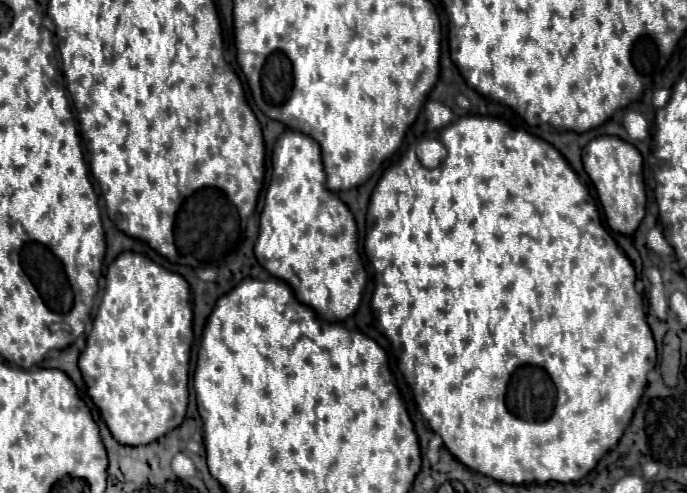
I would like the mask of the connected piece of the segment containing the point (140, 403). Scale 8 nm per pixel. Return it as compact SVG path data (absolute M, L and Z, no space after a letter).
M121 252L115 262L109 266L107 270L107 282L105 282L105 290L103 290L103 298L101 304L97 308L97 316L93 320L93 328L87 334L87 346L79 356L79 368L83 374L83 380L89 388L89 396L93 398L93 402L97 404L105 424L109 426L111 434L115 436L115 440L119 440L119 444L131 444L131 446L139 446L139 444L149 444L159 440L161 436L165 436L169 430L177 428L183 418L185 418L185 410L187 410L187 398L189 398L189 390L187 390L187 382L189 382L189 354L191 354L191 342L193 342L193 308L191 308L191 294L189 294L189 284L187 280L177 274L177 272L169 272L163 266L155 264L151 258L137 254L137 252Z

